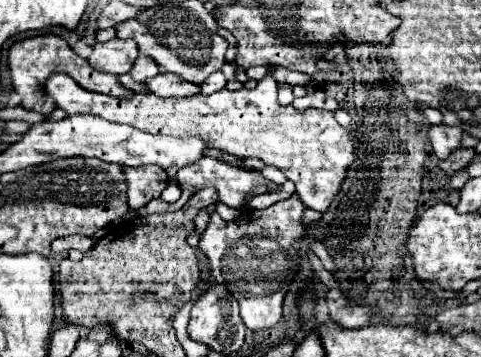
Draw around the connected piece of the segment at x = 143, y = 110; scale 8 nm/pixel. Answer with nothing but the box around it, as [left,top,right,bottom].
[46,73,354,211]

